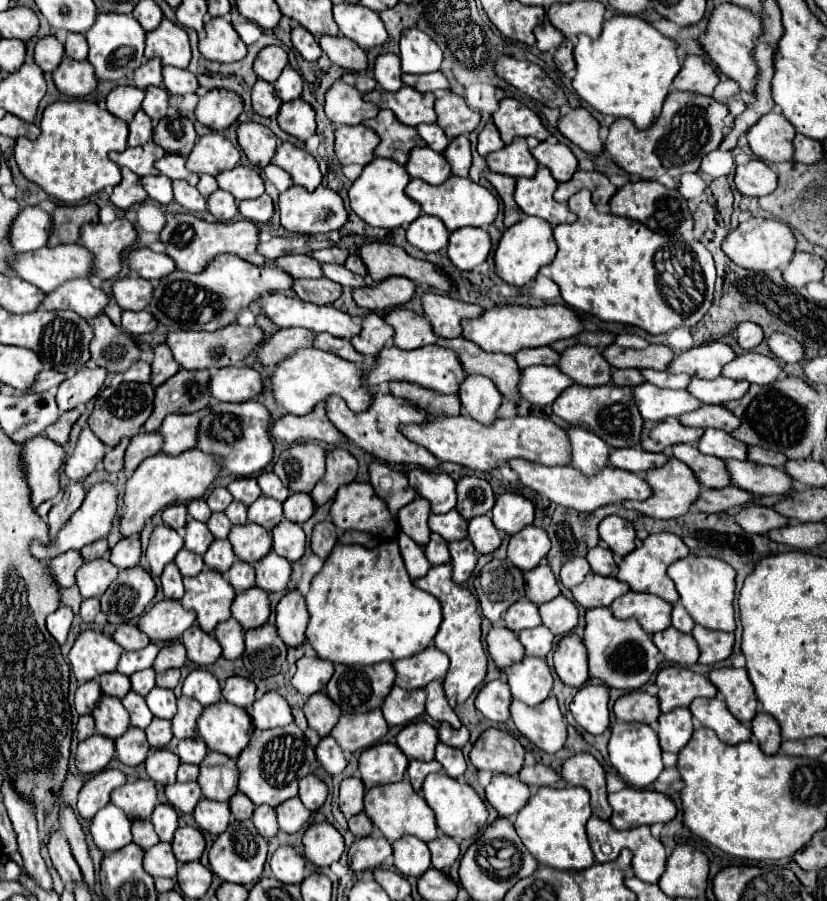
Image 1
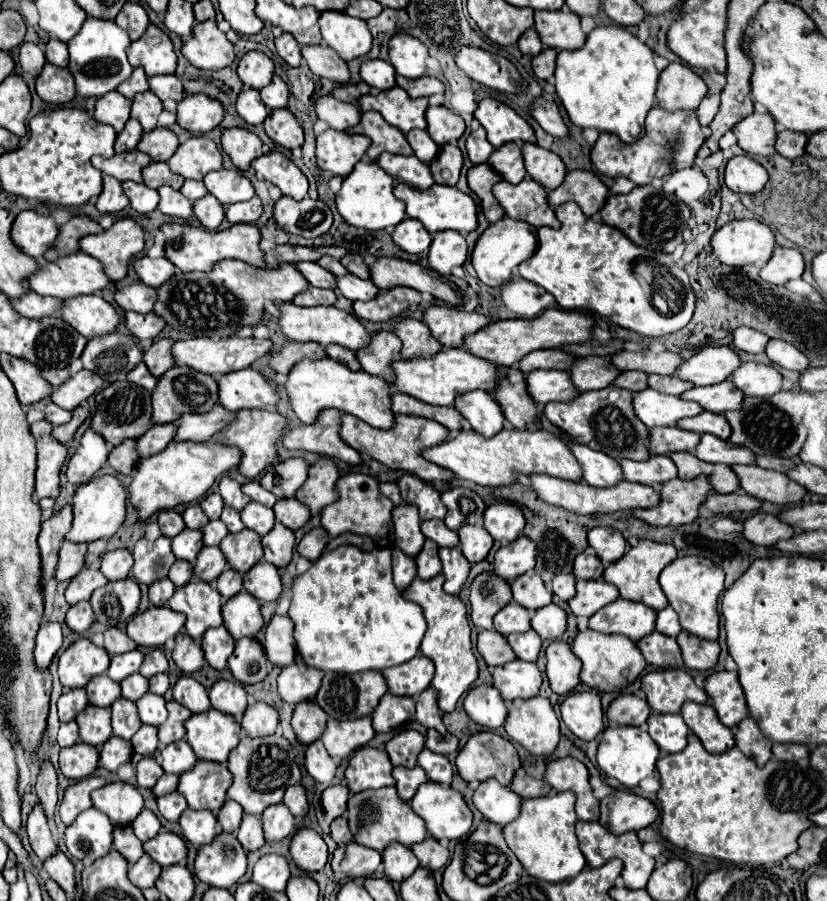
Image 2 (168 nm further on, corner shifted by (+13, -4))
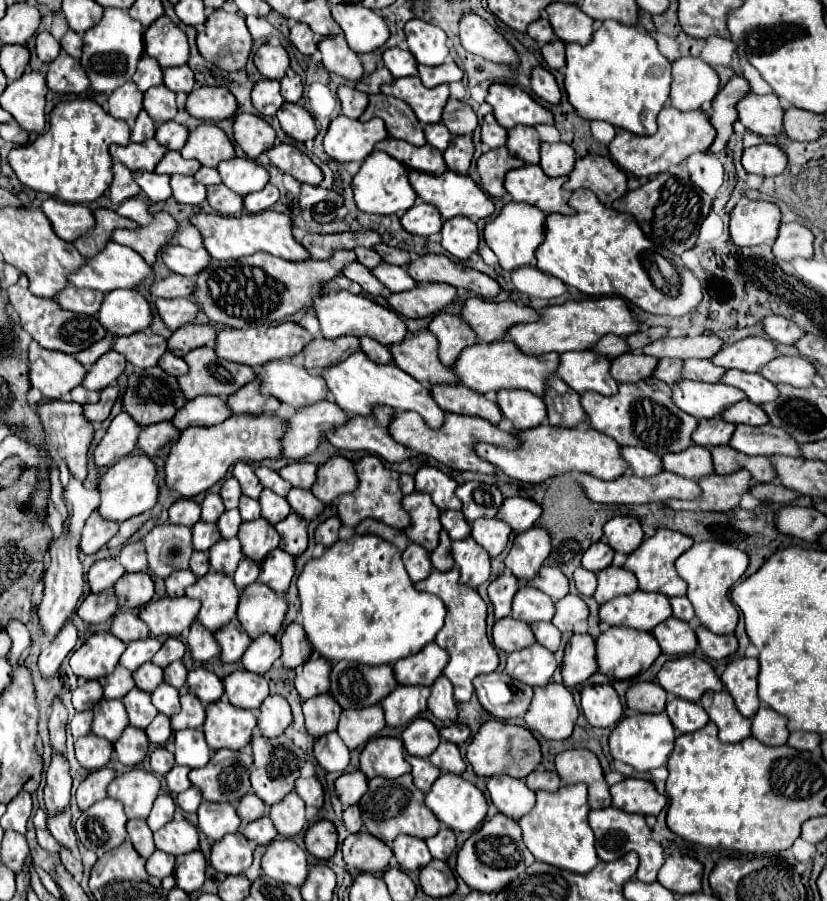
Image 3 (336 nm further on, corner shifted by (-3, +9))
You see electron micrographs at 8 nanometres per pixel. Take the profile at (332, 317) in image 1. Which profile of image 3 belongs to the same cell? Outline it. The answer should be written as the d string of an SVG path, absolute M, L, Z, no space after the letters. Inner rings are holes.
M340 291L340 293L322 293L314 299L314 311L316 317L320 321L322 327L322 335L326 339L336 339L336 337L344 337L344 335L354 335L354 337L370 337L376 339L382 345L394 345L404 341L408 329L404 319L388 309L382 307L380 303L362 297L362 295L352 295L348 291Z

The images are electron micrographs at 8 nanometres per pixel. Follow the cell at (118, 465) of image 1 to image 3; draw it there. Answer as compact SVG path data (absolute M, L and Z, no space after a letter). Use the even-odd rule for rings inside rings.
M162 421L162 423L142 429L140 439L138 439L138 447L148 457L156 457L162 447L176 443L176 439L180 439L180 429L176 429L172 421Z

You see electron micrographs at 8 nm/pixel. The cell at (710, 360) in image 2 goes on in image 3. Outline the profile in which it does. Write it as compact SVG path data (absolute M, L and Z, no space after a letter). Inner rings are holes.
M746 337L738 343L724 345L720 353L712 357L714 365L726 369L740 369L748 373L760 373L760 369L776 357L776 345L764 337Z

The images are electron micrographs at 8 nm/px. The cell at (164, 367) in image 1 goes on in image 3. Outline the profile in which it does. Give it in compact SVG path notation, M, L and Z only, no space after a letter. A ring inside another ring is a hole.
M184 325L172 333L172 337L168 339L168 349L174 355L184 357L188 351L208 345L214 339L216 329L212 325Z

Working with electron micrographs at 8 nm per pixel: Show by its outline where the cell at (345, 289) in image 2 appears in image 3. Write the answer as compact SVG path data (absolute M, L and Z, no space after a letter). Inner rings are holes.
M380 263L380 267L372 269L372 273L392 293L400 293L400 291L408 291L408 289L418 287L418 281L414 281L412 277L408 277L408 269L406 267L398 267L398 265L390 265L390 263Z

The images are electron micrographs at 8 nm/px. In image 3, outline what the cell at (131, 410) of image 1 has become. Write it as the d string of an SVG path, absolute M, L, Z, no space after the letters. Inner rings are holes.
M150 367L150 369L136 369L130 379L128 379L128 389L124 393L124 409L130 413L142 427L160 423L160 421L170 421L176 411L186 403L184 393L180 391L178 379L168 375L160 367Z

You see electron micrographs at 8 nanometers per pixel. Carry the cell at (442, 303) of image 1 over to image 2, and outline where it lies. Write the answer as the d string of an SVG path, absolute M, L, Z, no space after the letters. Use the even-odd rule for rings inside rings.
M430 306L424 312L424 322L428 324L432 336L448 348L460 348L462 346L462 338L466 334L472 334L480 328L484 328L486 324L490 324L490 320L482 314L472 314L472 312L464 312L452 306Z

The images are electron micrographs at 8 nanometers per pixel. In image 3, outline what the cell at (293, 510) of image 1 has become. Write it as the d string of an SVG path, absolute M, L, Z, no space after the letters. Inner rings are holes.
M290 489L286 501L290 503L292 511L306 521L316 519L324 509L324 503L320 499L316 499L312 495L312 491L306 491L306 489Z

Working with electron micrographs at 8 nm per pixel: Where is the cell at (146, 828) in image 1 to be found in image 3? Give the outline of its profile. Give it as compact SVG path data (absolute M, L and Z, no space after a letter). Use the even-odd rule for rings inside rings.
M132 819L132 821L128 821L128 837L130 837L134 849L144 859L148 859L156 851L154 841L152 841L152 831L150 831L150 827L148 827L148 823L144 819Z

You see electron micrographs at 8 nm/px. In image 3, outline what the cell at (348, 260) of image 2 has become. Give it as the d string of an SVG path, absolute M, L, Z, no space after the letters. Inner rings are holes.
M380 243L376 249L374 249L382 261L388 261L392 265L408 265L410 263L410 253L408 251L402 251L402 249L396 249L396 247L388 247L384 243Z

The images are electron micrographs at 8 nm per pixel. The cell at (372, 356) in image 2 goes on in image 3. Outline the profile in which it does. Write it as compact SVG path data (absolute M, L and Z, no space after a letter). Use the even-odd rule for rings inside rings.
M430 331L408 333L402 343L390 345L390 351L394 355L394 363L416 381L424 385L456 385L456 375L452 375L452 369L442 365L438 359L436 337Z

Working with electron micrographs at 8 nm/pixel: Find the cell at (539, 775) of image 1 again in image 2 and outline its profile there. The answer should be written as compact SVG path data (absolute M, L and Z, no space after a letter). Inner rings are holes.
M516 774L510 786L516 794L520 794L522 798L532 798L532 796L544 796L548 794L552 788L546 784L546 780L536 780L528 774Z

